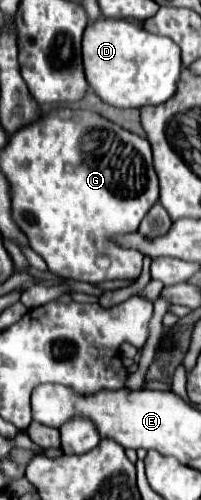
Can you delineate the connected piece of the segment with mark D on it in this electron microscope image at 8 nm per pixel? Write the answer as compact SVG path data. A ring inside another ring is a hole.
M97 19L83 33L83 69L85 79L101 101L117 107L161 105L173 97L179 73L183 69L181 51L171 39L143 31L139 23L125 19Z

